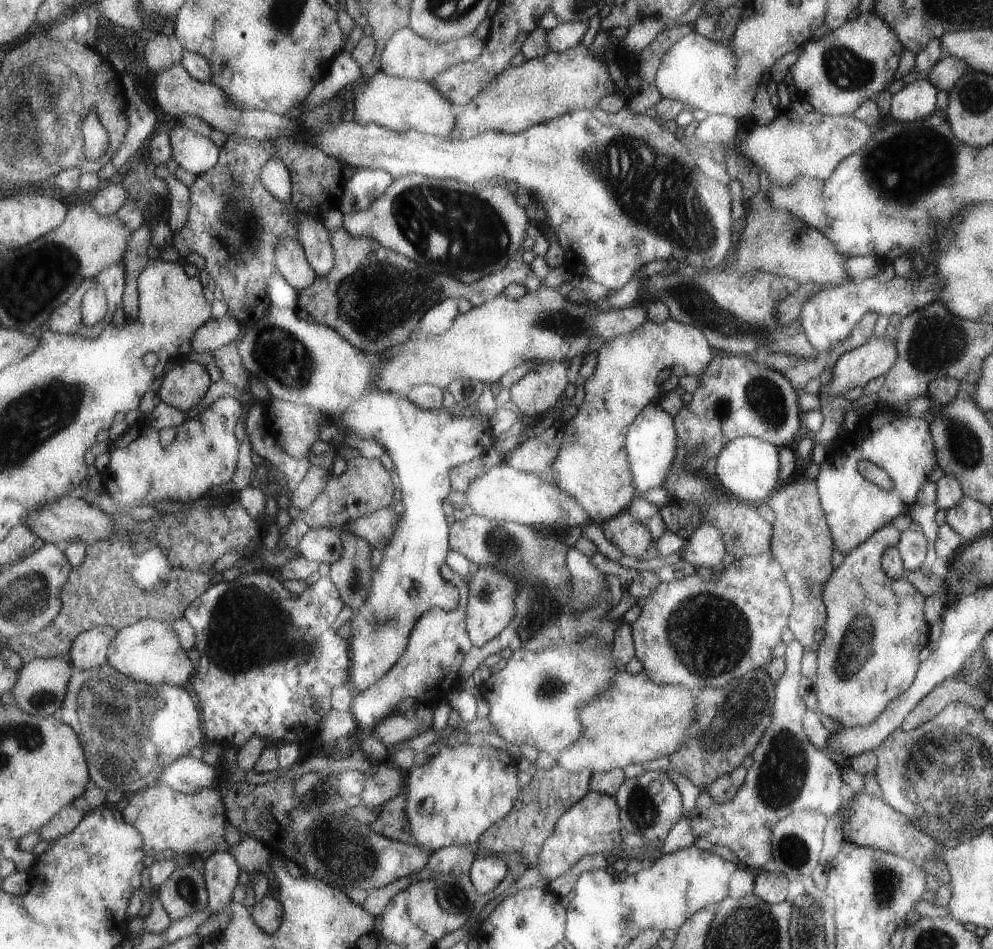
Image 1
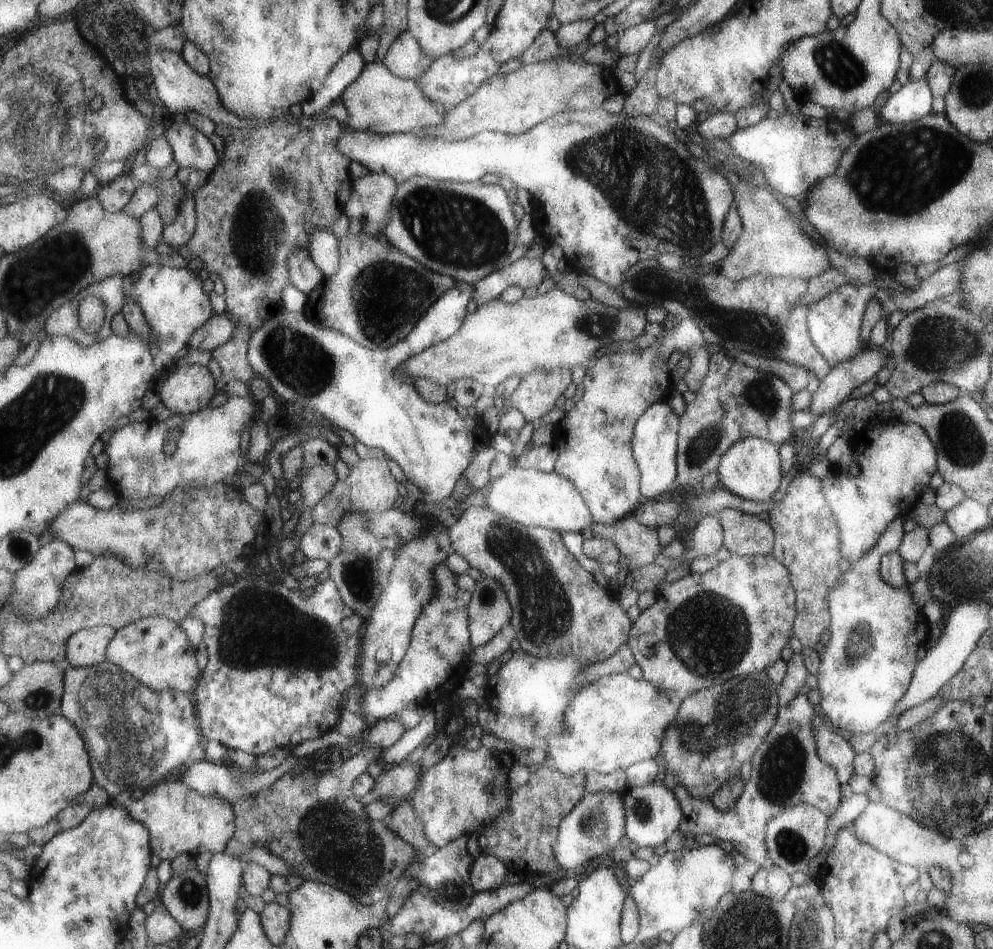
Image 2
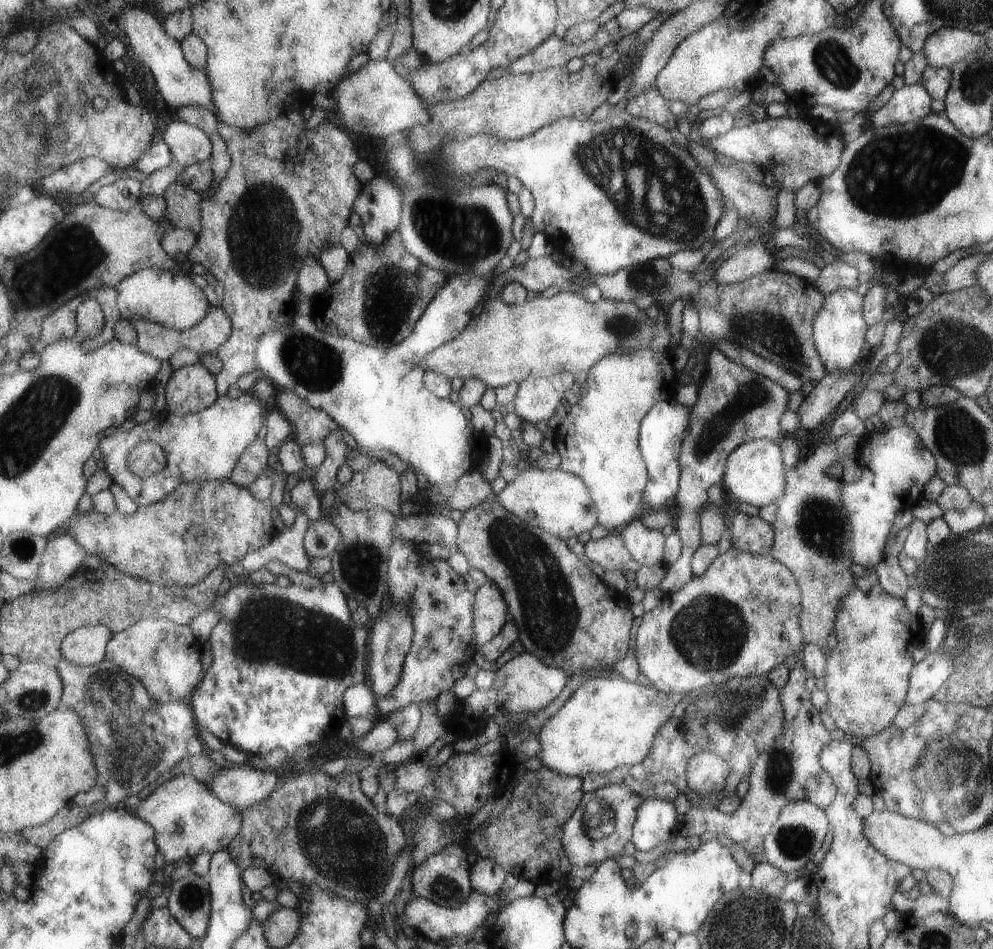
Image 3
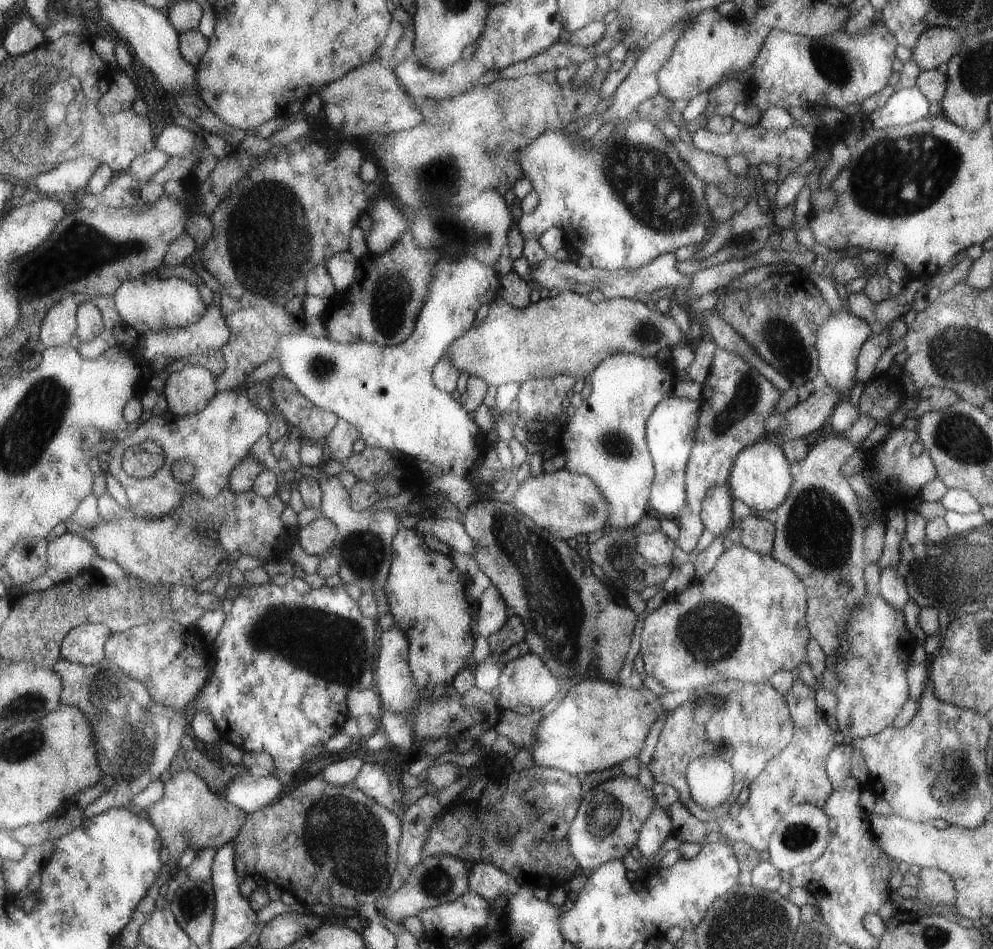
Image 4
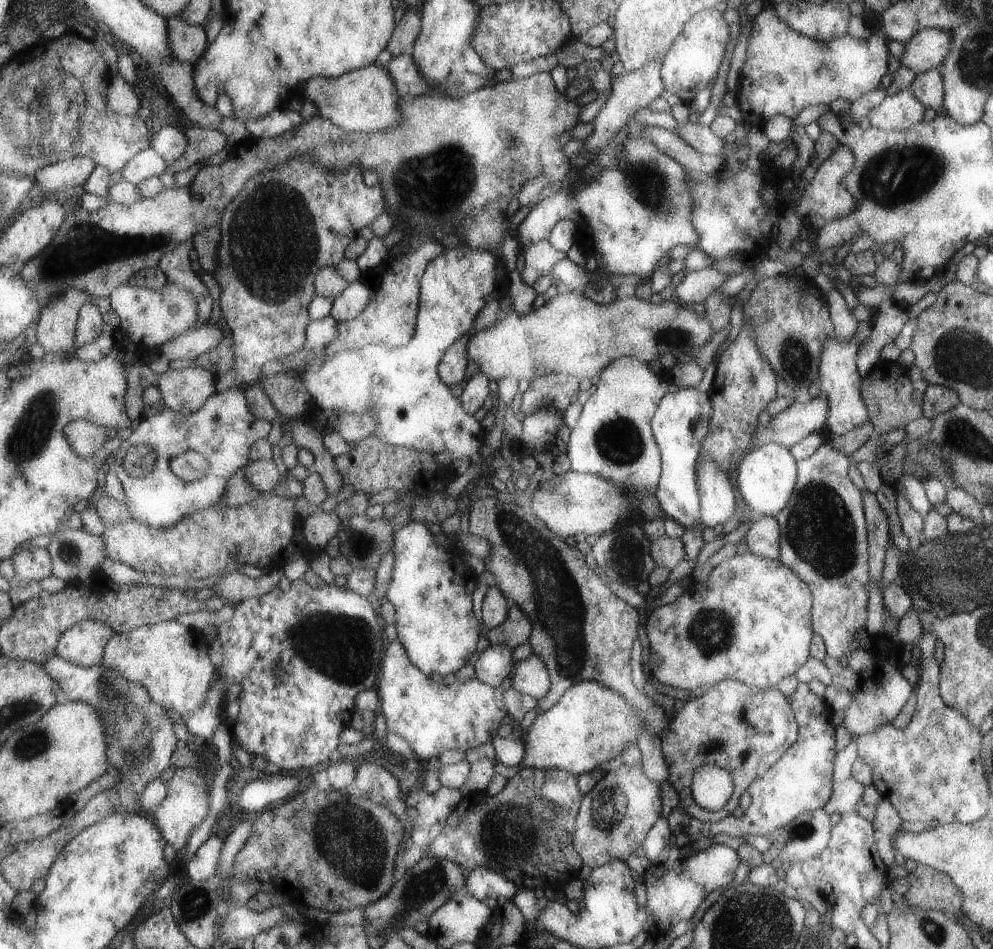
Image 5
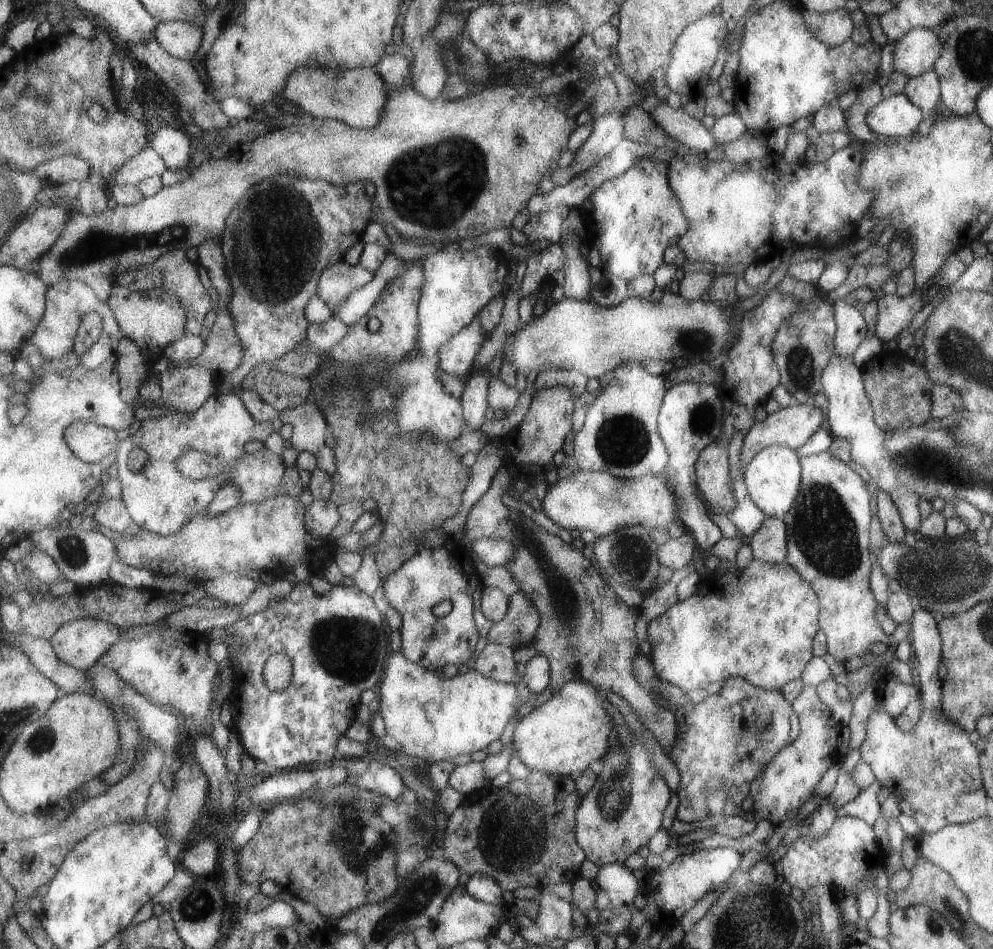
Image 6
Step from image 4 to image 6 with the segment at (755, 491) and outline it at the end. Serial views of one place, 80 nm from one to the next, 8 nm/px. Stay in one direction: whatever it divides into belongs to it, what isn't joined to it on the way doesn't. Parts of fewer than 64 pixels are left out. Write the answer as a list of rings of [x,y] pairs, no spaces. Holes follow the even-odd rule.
[[[769,445],[756,452],[742,470],[743,486],[751,502],[768,517],[781,520],[799,492],[801,467],[795,451],[781,445]]]

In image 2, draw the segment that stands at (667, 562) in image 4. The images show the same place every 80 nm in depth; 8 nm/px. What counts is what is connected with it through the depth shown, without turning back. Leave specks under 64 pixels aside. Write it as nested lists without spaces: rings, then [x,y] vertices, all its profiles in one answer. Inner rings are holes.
[[[633,517],[614,524],[593,524],[593,537],[611,540],[631,570],[652,563],[660,554],[656,530],[642,526]]]

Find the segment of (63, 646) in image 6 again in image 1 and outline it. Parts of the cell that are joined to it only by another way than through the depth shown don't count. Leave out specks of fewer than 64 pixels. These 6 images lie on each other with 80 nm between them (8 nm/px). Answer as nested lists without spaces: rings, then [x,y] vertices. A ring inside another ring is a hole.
[[[111,626],[93,628],[83,632],[73,644],[68,659],[76,671],[103,668],[108,663],[111,644],[119,635],[119,630]]]

